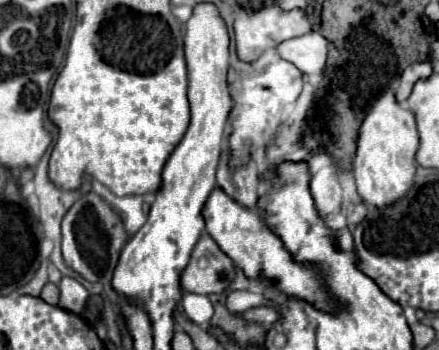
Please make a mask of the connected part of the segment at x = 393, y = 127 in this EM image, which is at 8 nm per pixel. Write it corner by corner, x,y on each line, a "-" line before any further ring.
385,90
377,102
373,102
373,110
365,116
357,138
357,152
353,160
353,172
357,180
357,192
363,202
373,204
377,208
385,208
391,202
399,200
413,186
415,176
415,152
419,148
419,134
415,126
413,112
403,108
395,100
393,90

